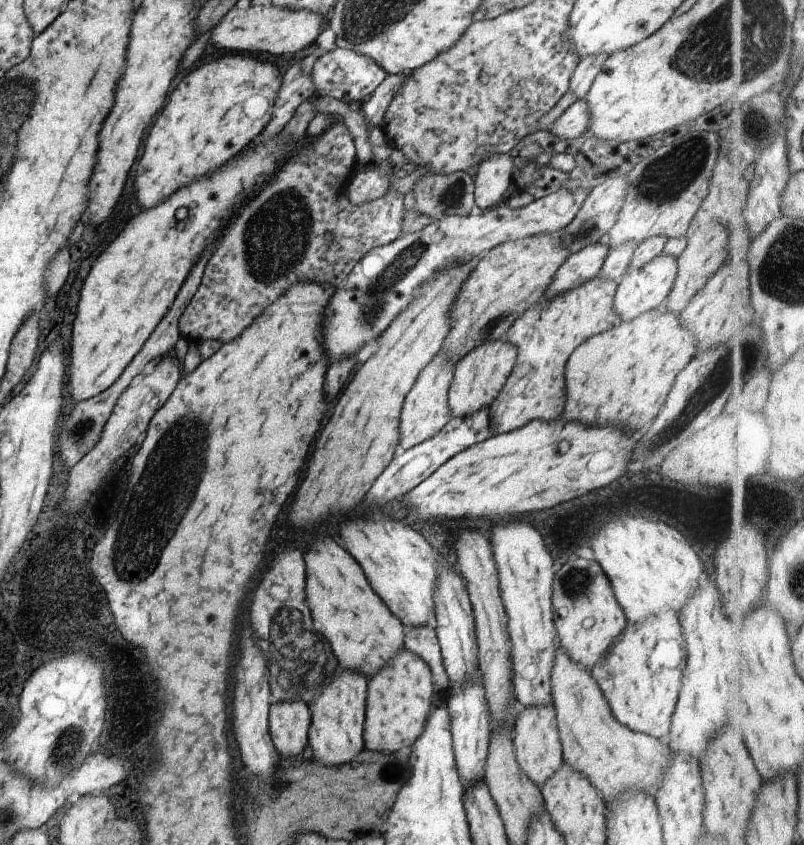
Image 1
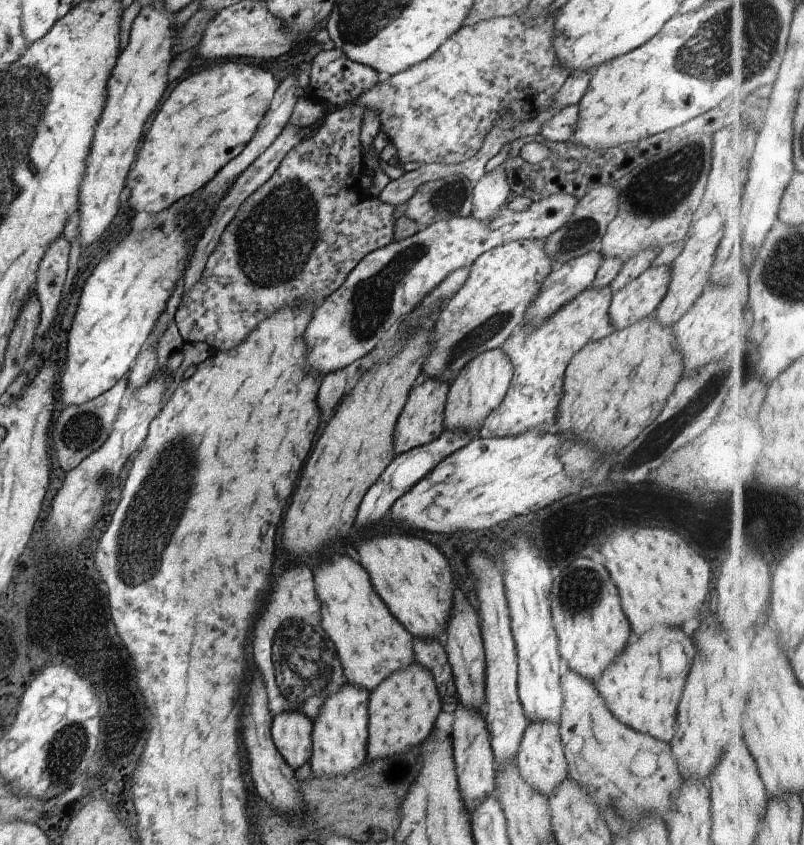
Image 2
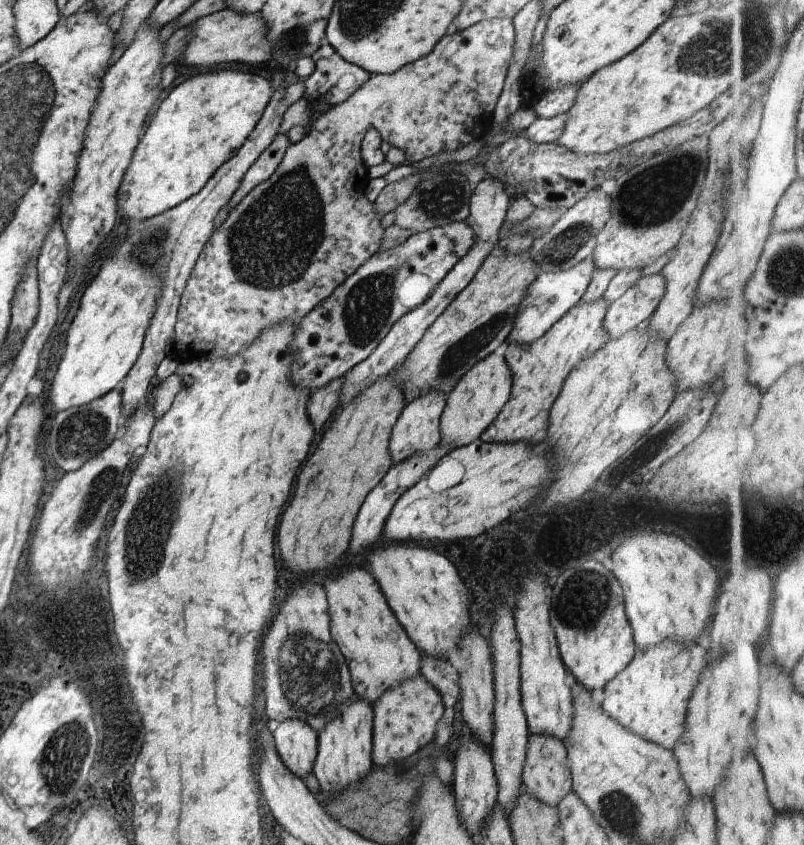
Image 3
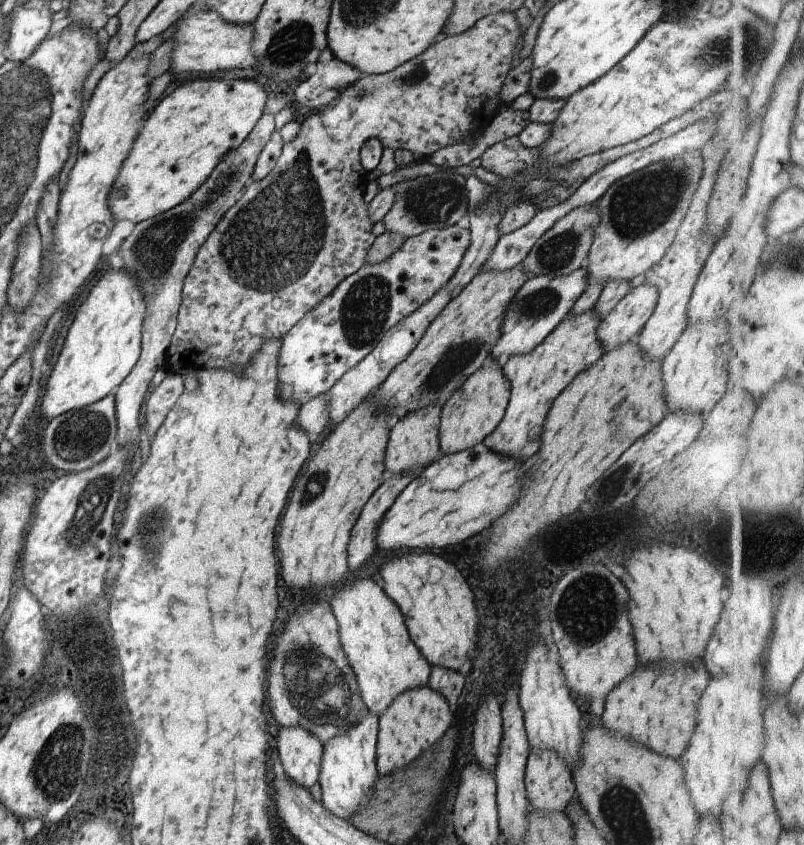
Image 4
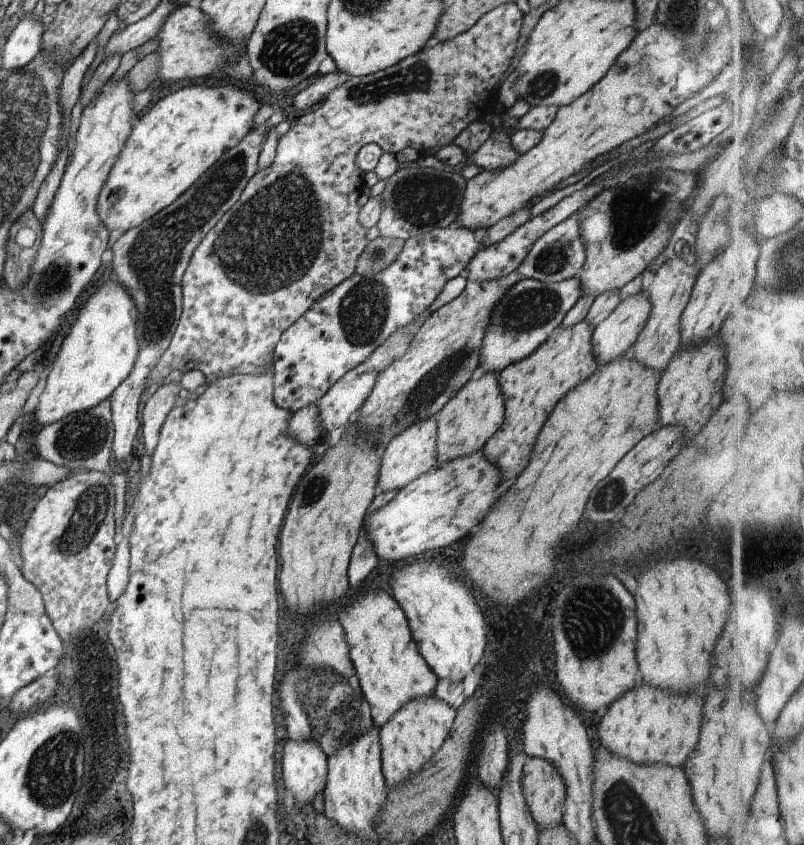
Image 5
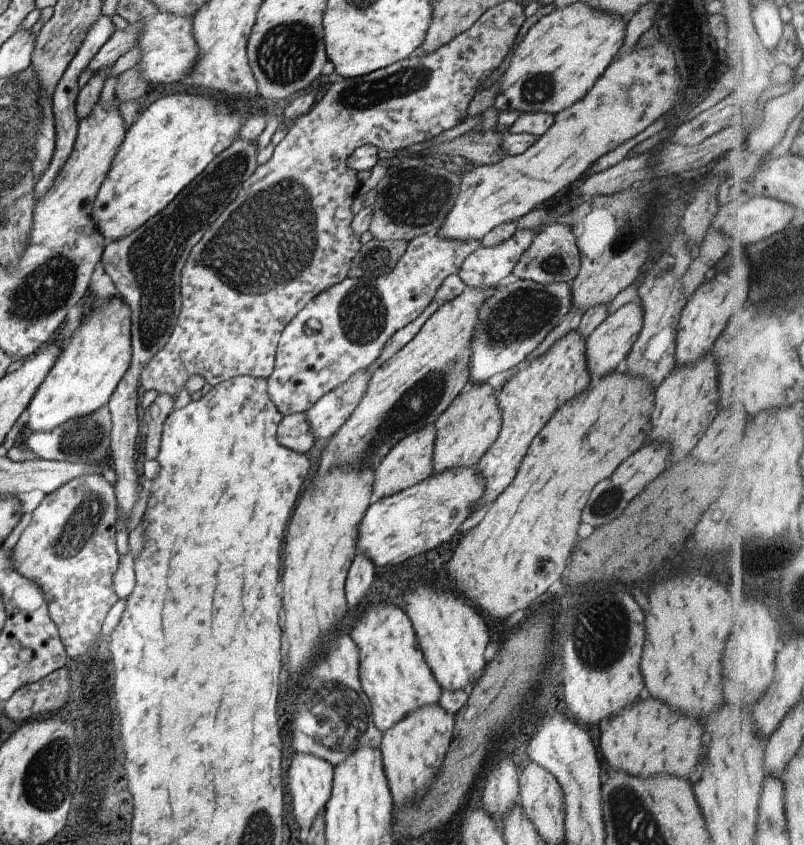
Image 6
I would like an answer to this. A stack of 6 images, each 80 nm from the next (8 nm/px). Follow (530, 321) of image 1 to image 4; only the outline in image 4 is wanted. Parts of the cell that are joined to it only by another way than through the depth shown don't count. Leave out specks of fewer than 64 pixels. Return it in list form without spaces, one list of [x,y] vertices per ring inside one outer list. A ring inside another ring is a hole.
[[[590,309],[581,315],[566,316],[558,326],[534,350],[524,354],[509,356],[503,361],[503,373],[511,384],[511,395],[502,420],[498,426],[483,440],[483,443],[495,453],[507,457],[516,457],[520,464],[529,464],[537,454],[541,445],[541,434],[552,403],[556,397],[573,381],[573,378],[583,370],[593,365],[605,352],[602,342],[597,336],[601,318]]]

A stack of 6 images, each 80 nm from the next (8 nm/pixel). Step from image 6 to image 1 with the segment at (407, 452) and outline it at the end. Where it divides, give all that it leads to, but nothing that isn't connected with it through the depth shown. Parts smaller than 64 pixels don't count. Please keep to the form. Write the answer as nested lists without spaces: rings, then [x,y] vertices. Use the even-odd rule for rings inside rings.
[[[439,351],[420,371],[416,382],[406,395],[399,422],[400,451],[408,450],[434,436],[450,419],[448,391],[453,379],[453,364],[444,351]]]

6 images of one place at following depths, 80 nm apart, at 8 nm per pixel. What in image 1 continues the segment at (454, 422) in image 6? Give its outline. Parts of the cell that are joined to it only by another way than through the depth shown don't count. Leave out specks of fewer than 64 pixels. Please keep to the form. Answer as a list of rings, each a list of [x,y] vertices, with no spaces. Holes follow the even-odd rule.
[[[488,339],[465,354],[456,364],[448,391],[452,417],[465,417],[490,406],[505,385],[517,359],[517,348],[504,339]]]

